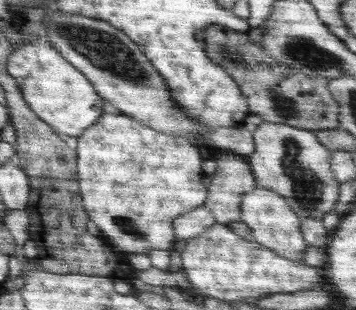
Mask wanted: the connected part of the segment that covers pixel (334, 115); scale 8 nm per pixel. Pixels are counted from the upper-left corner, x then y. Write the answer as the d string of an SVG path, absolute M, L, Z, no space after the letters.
M211 24L203 28L201 41L205 42L205 55L225 69L239 85L241 92L247 97L250 114L257 114L265 123L287 123L310 131L340 127L340 106L328 89L327 79L307 76L296 70L289 70L287 66L275 64L261 44L251 42L247 32Z

